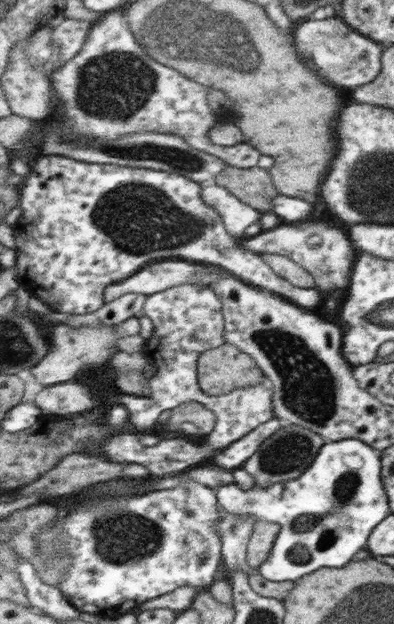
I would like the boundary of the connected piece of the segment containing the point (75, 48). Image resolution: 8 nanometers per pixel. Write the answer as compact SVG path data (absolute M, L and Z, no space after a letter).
M66 18L54 30L54 42L60 48L61 62L65 63L71 60L83 46L90 24L87 21L81 21L71 18Z

